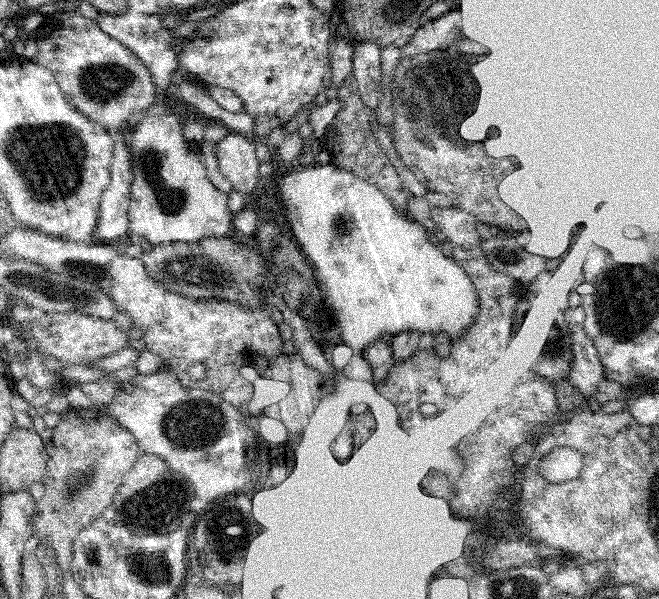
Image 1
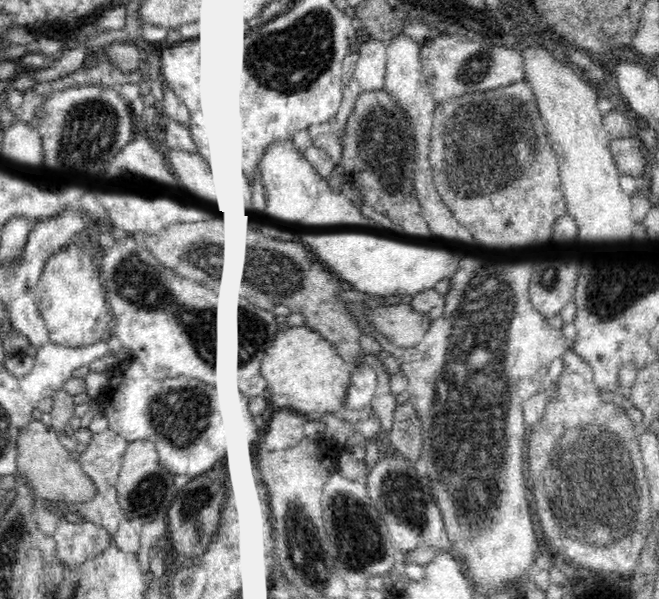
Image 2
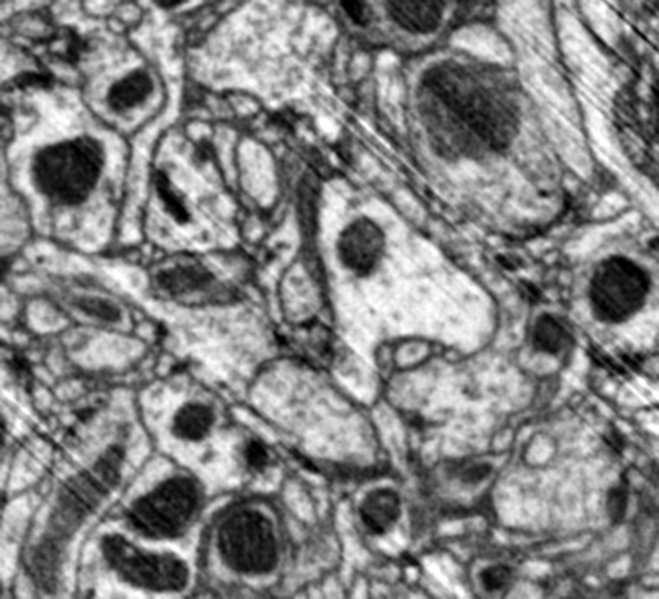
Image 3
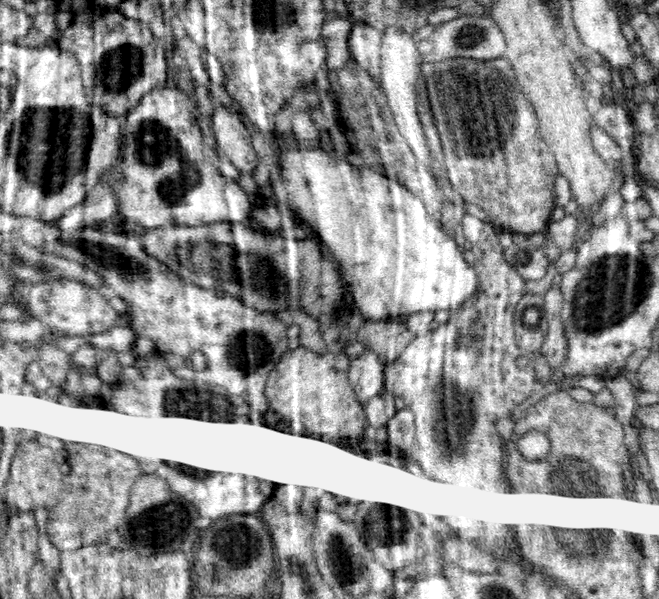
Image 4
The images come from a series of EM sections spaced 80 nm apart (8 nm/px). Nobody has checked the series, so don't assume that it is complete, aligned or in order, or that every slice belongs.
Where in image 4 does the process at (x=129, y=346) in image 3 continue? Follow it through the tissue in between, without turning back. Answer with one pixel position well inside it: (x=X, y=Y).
(x=64, y=306)

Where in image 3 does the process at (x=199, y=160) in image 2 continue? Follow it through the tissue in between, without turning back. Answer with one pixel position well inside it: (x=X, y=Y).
(x=255, y=163)

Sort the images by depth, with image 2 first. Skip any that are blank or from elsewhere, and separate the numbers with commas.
2, 4, 1, 3

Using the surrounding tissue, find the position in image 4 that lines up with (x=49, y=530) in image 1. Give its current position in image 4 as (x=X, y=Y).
(x=52, y=545)

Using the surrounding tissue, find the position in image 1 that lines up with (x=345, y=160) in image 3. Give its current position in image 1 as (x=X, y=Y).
(x=329, y=151)

